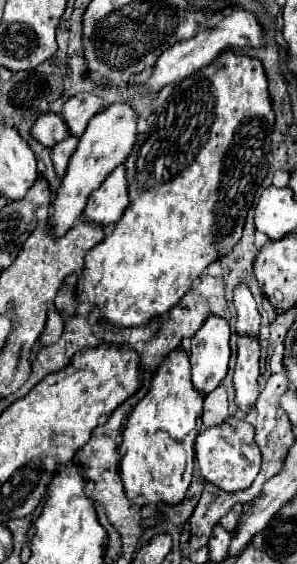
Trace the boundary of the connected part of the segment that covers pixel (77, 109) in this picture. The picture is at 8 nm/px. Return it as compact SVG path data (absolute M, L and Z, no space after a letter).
M80 92L68 98L62 110L62 118L66 120L72 136L80 136L86 130L90 118L98 114L100 108L102 108L102 98L96 96L94 92Z

